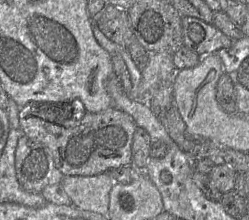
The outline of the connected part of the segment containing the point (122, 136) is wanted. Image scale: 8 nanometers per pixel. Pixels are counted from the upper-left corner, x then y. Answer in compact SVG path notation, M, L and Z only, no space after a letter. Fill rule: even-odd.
M27 104L20 108L19 123L22 135L43 145L51 154L55 166L63 176L94 176L111 169L132 164L132 142L137 128L133 118L114 107L91 113L87 112L80 119L71 118L70 107L63 105L58 110L54 121L34 115L34 111L44 114L53 112L48 104Z

